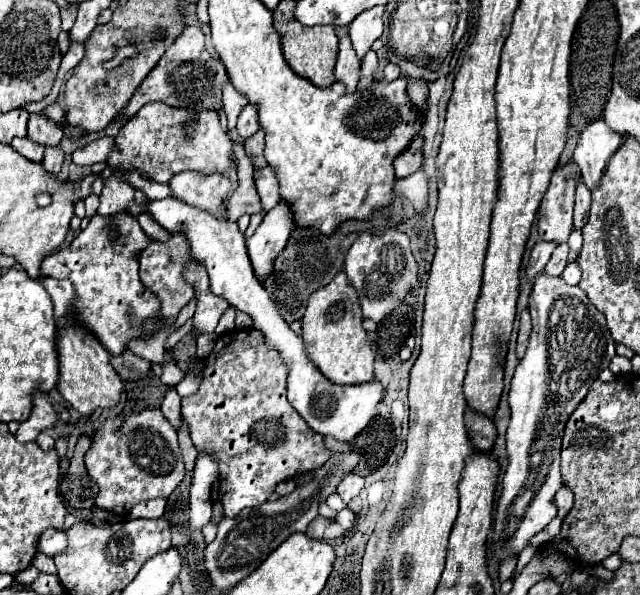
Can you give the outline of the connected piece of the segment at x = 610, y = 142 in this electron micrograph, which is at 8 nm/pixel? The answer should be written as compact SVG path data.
M596 119L582 129L572 161L580 167L582 181L586 183L588 189L600 183L602 171L616 153L616 149L620 147L620 143L622 135L612 131L602 119Z

